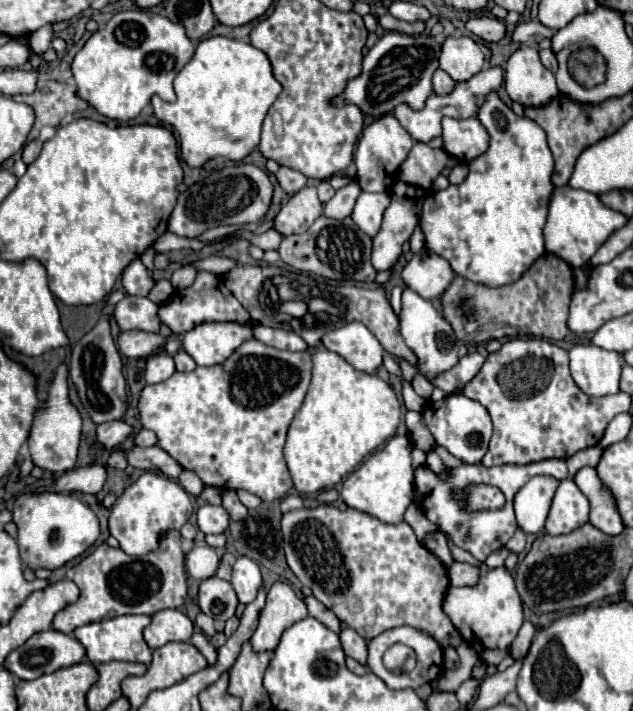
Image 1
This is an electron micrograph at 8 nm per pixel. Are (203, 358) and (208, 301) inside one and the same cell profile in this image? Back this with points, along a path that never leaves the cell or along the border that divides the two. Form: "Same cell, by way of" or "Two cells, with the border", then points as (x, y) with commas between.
Two cells, with the border (180, 335), (183, 335), (185, 332), (188, 332), (191, 328), (193, 328), (194, 325), (206, 321), (237, 321), (240, 323), (247, 323), (251, 321)

